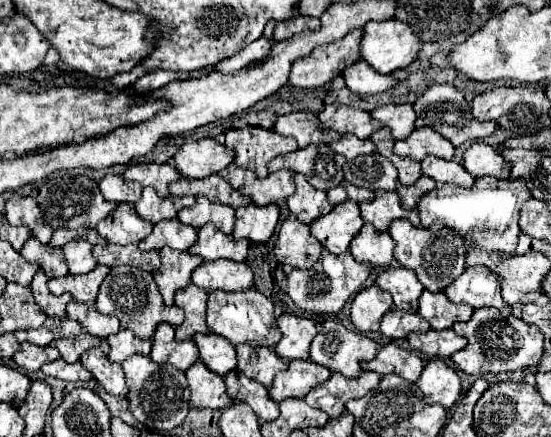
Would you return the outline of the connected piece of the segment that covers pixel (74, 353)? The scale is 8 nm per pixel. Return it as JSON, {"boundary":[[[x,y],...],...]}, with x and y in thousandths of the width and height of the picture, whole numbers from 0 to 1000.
{"boundary":[[[147,762],[136,771],[114,771],[114,776],[100,776],[93,780],[93,794],[107,799],[114,826],[122,831],[136,831],[147,822],[147,812],[165,799],[165,794],[183,794],[191,780],[180,771],[169,771],[162,762]]]}

